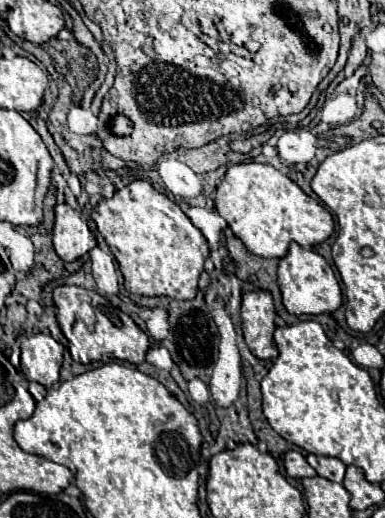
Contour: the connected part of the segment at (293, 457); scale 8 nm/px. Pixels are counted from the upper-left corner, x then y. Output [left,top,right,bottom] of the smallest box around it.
[283,451,315,479]

